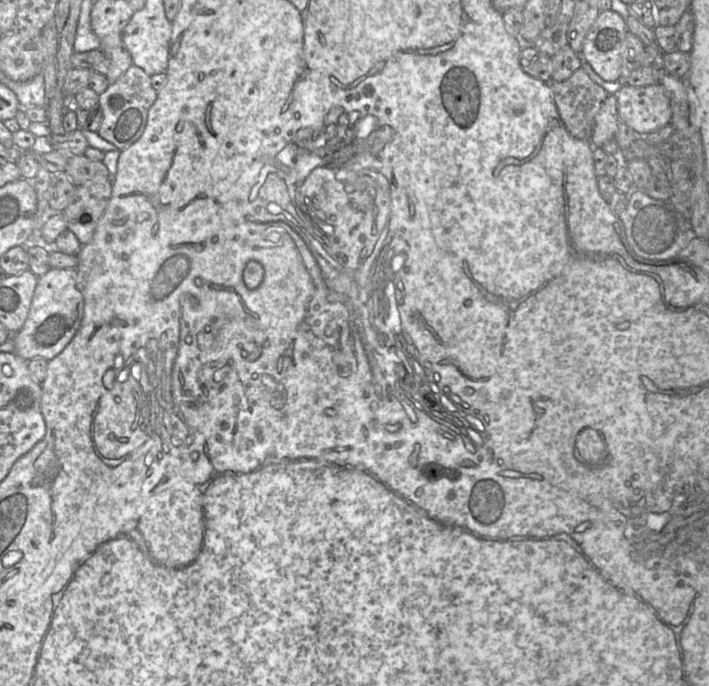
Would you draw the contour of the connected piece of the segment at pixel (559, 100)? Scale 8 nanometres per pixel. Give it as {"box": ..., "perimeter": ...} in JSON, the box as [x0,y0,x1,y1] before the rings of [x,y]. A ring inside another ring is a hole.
{"box":[549,68,610,141],"perimeter":[[[581,68],[564,81],[549,83],[567,131],[579,140],[590,141],[595,117],[610,94]]]}

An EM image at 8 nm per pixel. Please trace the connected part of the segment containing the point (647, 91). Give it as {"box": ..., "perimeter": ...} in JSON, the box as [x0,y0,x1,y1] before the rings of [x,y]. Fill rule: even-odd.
{"box":[615,84,671,136],"perimeter":[[[660,84],[641,87],[624,85],[615,97],[619,119],[641,136],[671,122],[670,96]]]}

